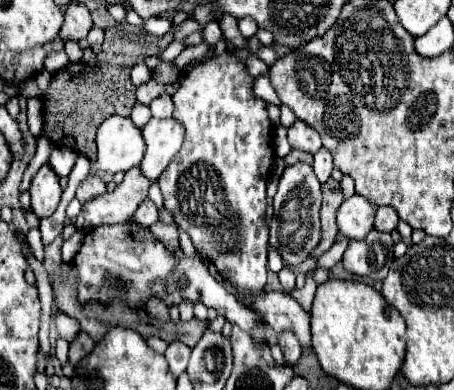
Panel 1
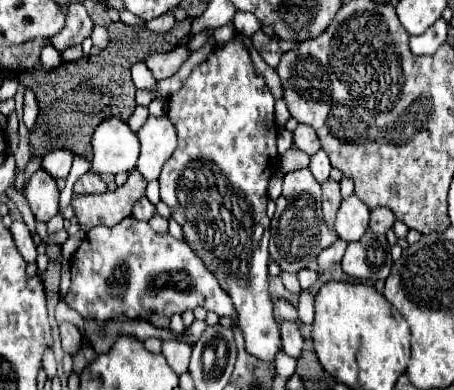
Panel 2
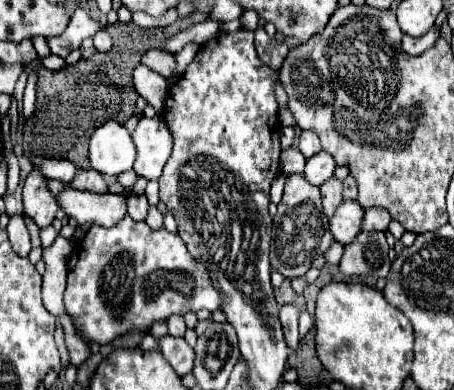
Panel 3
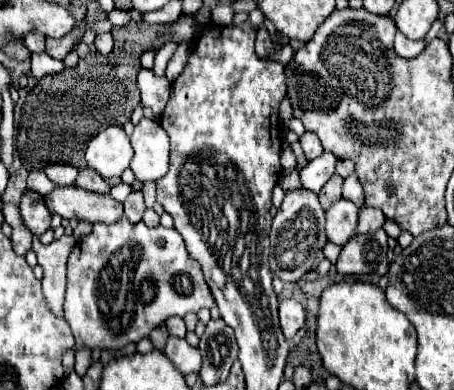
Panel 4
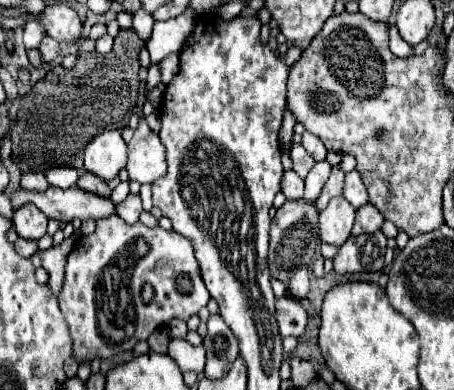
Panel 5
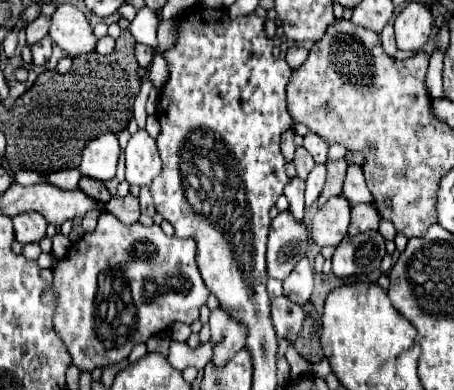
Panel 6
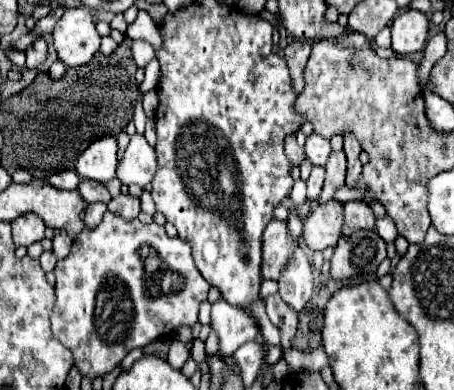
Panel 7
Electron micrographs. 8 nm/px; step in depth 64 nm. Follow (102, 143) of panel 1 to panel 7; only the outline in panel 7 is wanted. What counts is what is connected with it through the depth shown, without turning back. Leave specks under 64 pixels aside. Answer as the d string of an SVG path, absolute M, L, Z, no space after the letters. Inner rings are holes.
M104 136L96 142L92 142L76 162L76 172L82 178L98 180L100 184L106 184L116 176L116 140L112 136Z

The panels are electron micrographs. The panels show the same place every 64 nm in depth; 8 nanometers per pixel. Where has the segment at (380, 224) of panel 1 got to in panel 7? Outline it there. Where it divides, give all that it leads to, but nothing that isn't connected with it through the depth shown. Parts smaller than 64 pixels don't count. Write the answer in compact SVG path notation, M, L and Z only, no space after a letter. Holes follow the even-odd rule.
M346 202L344 204L344 228L342 236L350 236L356 230L372 230L374 228L374 212L366 202Z

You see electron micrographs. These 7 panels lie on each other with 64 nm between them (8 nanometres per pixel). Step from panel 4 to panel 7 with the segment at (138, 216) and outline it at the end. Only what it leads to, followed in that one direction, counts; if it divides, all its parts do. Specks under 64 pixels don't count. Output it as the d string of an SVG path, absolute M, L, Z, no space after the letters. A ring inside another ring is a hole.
M120 194L120 196L110 200L108 210L120 214L124 220L134 220L138 216L138 212L140 212L140 200L132 198L130 194Z

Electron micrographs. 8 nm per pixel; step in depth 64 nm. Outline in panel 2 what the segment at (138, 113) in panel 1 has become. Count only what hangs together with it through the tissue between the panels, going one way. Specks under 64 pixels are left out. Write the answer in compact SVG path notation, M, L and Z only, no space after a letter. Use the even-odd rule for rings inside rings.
M138 106L138 108L132 112L132 116L128 118L128 126L132 126L132 130L136 132L136 130L140 128L140 124L144 124L146 118L148 118L148 110L146 110L144 106Z

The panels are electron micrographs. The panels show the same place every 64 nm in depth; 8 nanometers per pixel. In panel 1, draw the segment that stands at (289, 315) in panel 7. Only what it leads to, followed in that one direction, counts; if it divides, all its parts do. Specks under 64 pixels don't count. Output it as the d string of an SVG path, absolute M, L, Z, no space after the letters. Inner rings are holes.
M282 332L282 334L278 336L278 344L280 344L284 356L286 356L290 362L296 362L296 360L300 358L302 346L300 346L298 338L294 336L294 332Z

